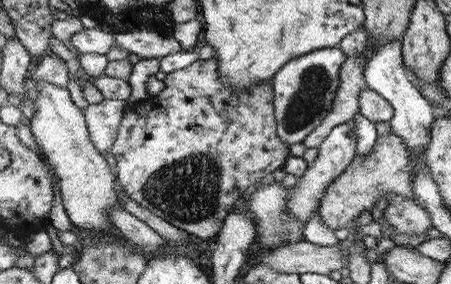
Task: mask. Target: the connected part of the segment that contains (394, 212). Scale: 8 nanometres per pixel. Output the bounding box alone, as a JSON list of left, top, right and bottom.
[381,196,434,234]

